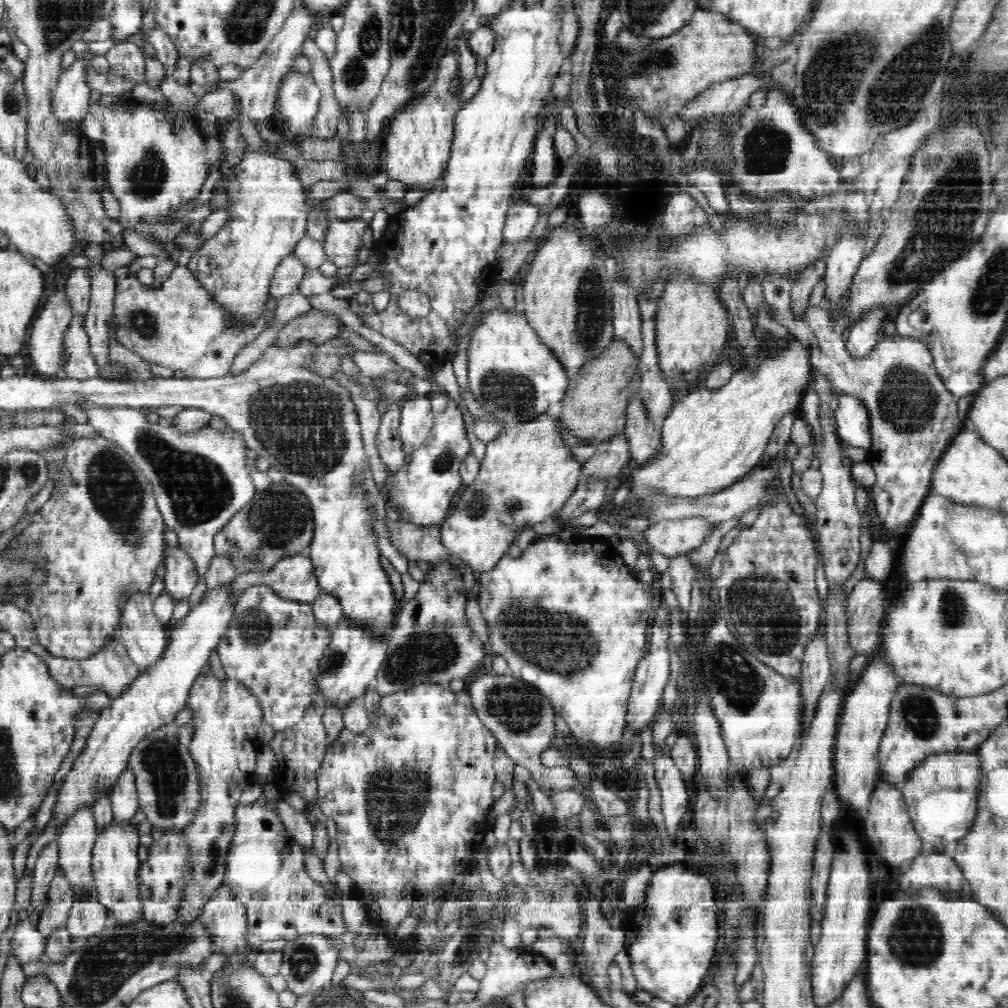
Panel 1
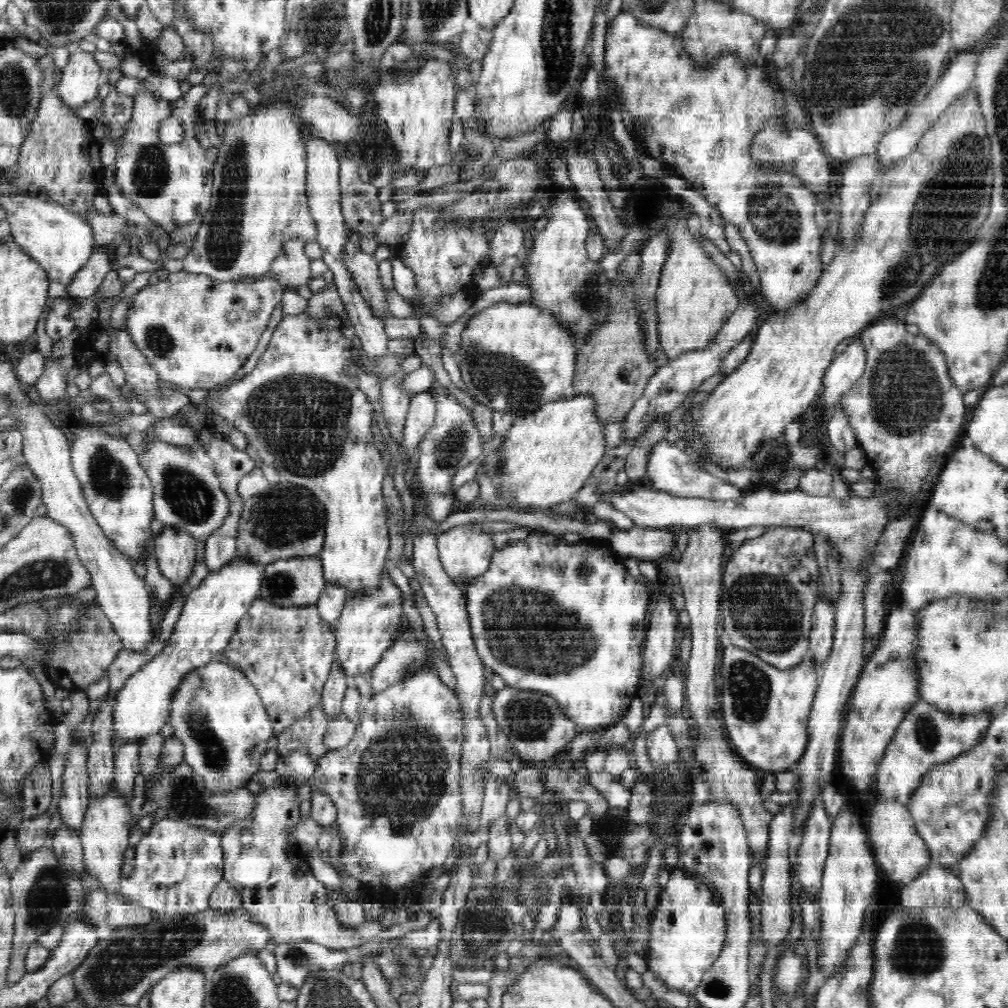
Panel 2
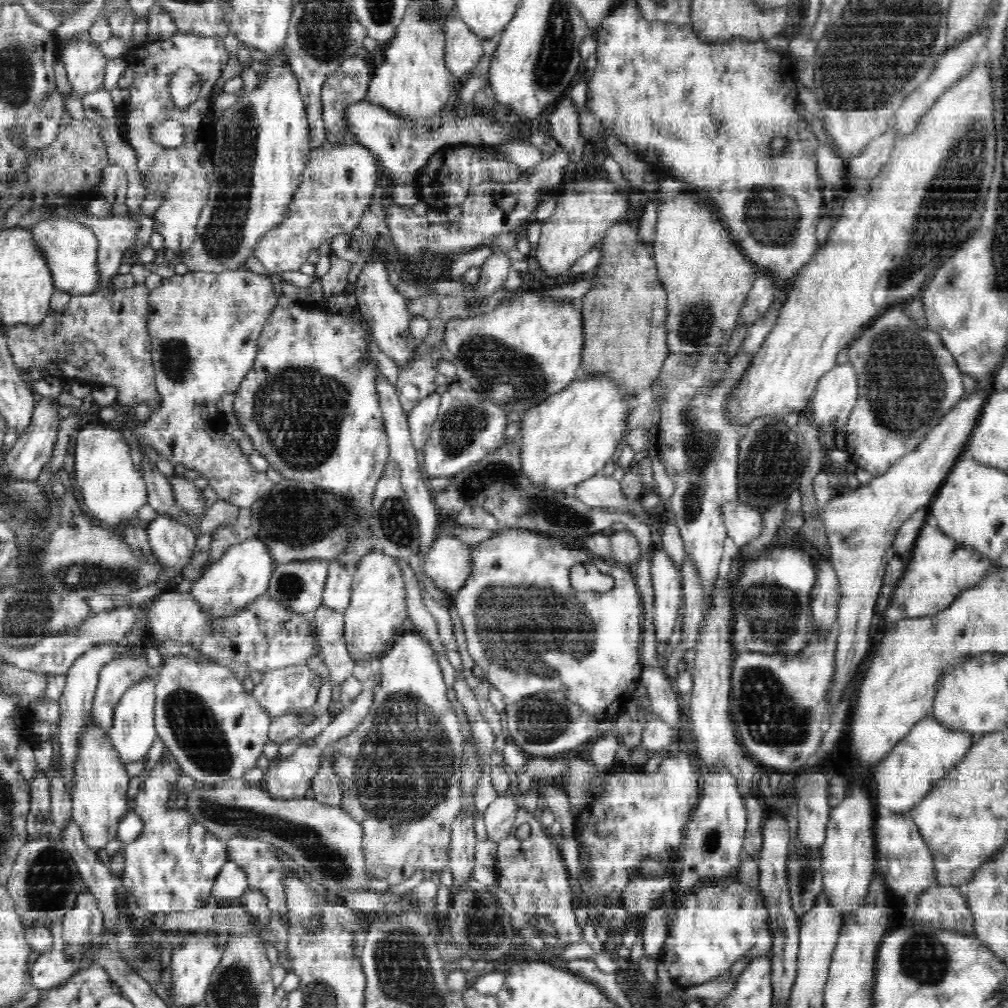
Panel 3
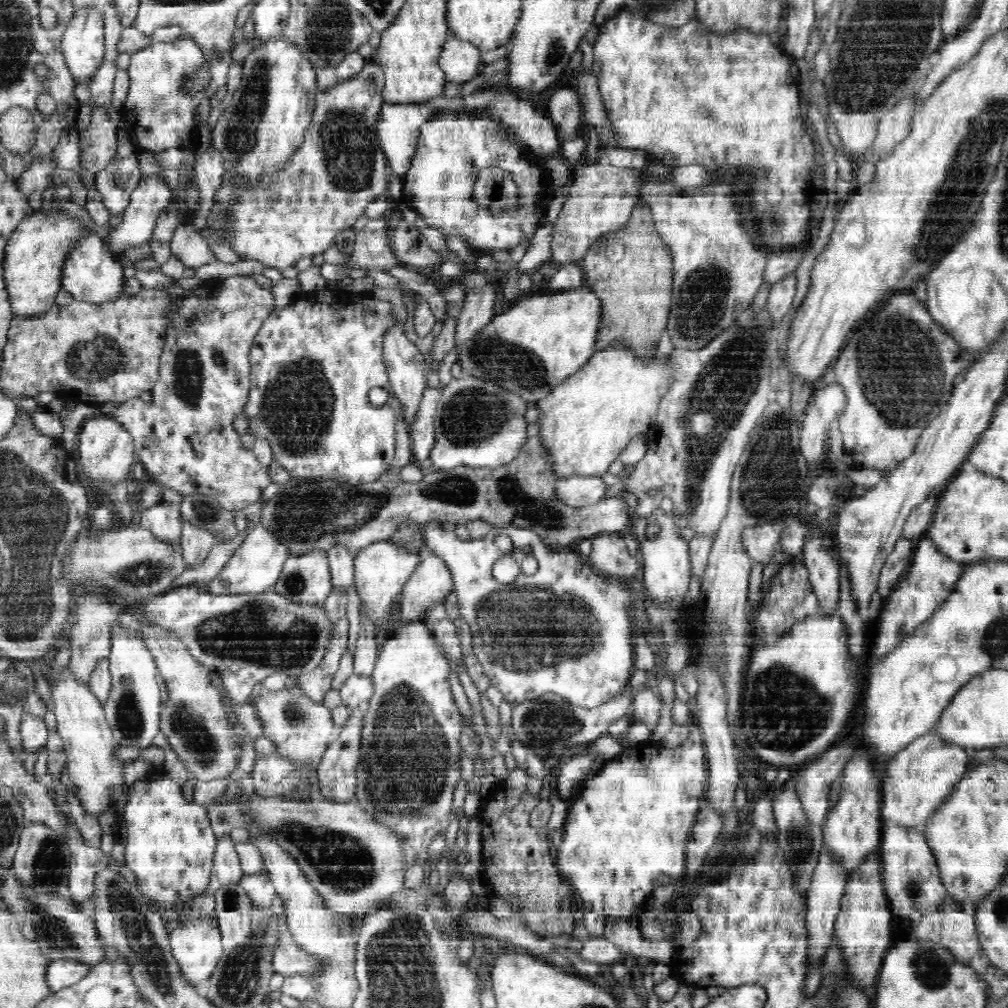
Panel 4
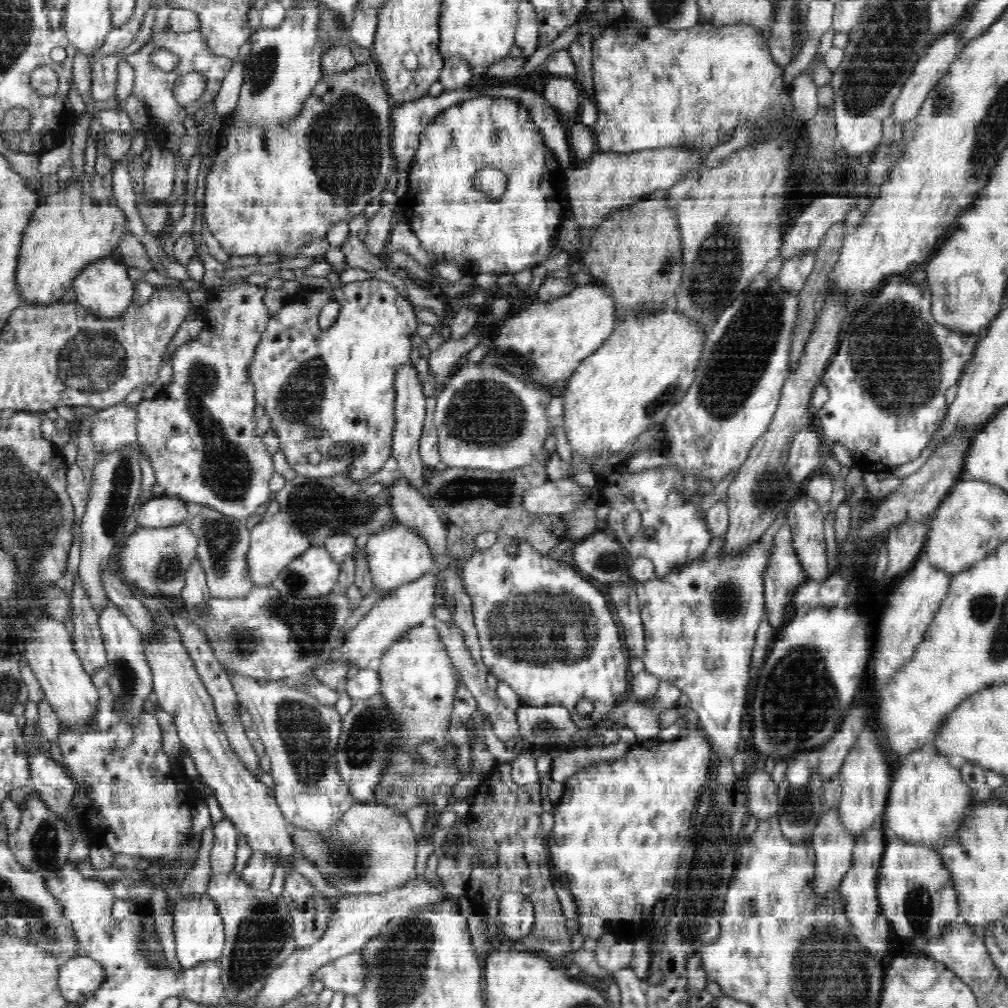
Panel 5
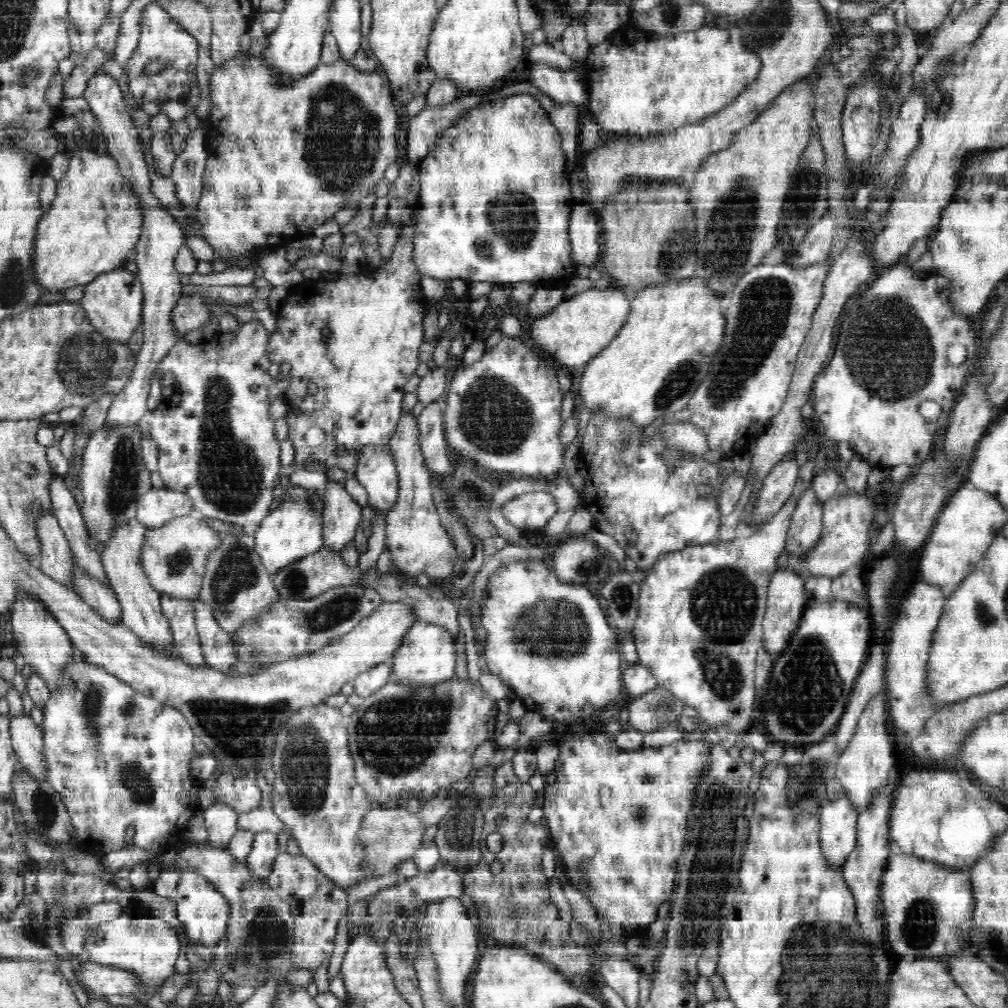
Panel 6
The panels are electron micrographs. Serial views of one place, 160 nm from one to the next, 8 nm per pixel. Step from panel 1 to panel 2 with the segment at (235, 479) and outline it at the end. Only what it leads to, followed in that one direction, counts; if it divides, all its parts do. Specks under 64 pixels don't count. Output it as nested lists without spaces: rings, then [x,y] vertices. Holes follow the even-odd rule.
[[[152,442],[148,444],[148,454],[142,456],[140,465],[144,467],[151,485],[154,486],[154,514],[165,526],[188,531],[195,540],[206,540],[216,530],[230,511],[230,497],[220,483],[214,462],[212,466],[202,466],[192,458],[190,450],[180,446]]]

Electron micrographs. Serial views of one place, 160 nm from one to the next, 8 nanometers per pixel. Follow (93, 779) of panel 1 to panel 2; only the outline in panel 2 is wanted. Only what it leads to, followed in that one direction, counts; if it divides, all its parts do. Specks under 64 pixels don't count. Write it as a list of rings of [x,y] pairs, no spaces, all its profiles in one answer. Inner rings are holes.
[[[236,557],[222,568],[209,571],[200,586],[194,588],[185,597],[183,609],[171,637],[167,640],[167,645],[159,655],[156,655],[149,663],[142,665],[140,670],[130,676],[124,686],[116,693],[114,734],[112,734],[112,743],[116,747],[126,744],[126,742],[140,741],[148,735],[154,735],[168,722],[170,714],[172,714],[172,698],[174,698],[175,692],[178,691],[179,684],[192,670],[211,663],[216,654],[220,654],[220,651],[225,650],[233,633],[236,632],[240,620],[242,620],[243,616],[246,616],[252,600],[261,597],[262,578],[262,572],[260,572],[257,563],[245,562],[244,559]]]

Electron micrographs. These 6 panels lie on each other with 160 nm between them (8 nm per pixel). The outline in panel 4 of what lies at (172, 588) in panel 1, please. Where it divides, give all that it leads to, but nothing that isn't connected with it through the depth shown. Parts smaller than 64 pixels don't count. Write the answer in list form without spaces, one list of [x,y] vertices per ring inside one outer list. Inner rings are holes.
[[[156,503],[141,511],[140,525],[148,529],[160,542],[180,545],[183,531],[182,518],[178,506],[168,503]]]

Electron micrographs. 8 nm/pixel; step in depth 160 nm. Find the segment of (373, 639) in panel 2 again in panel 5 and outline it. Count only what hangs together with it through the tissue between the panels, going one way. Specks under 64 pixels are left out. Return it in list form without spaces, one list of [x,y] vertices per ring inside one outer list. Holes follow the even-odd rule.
[[[398,521],[394,526],[379,532],[378,535],[371,536],[367,540],[364,554],[366,568],[381,597],[390,595],[400,586],[417,580],[416,578],[424,576],[424,573],[430,570],[436,574],[439,572],[436,568],[436,559],[428,543],[424,542],[416,531],[412,531]]]

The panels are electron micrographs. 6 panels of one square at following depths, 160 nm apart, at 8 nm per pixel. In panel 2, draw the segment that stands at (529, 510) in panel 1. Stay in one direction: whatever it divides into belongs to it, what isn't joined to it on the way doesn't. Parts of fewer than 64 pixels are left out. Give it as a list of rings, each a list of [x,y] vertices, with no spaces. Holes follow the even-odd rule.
[[[574,394],[545,404],[534,414],[518,416],[506,432],[508,438],[500,457],[499,473],[504,478],[500,492],[506,498],[500,508],[548,508],[571,500],[590,478],[598,462],[606,456],[605,425],[593,416],[593,400]],[[454,526],[437,536],[437,551],[451,580],[461,587],[488,570],[497,549],[494,534],[478,534],[470,526]]]

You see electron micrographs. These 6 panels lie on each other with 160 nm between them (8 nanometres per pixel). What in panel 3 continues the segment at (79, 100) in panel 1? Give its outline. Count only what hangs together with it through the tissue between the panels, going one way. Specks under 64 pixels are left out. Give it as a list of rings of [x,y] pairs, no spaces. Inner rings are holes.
[[[84,33],[85,36],[78,38],[73,35],[60,50],[72,91],[80,96],[103,88],[105,66],[109,59],[100,51],[99,44],[92,42]]]

